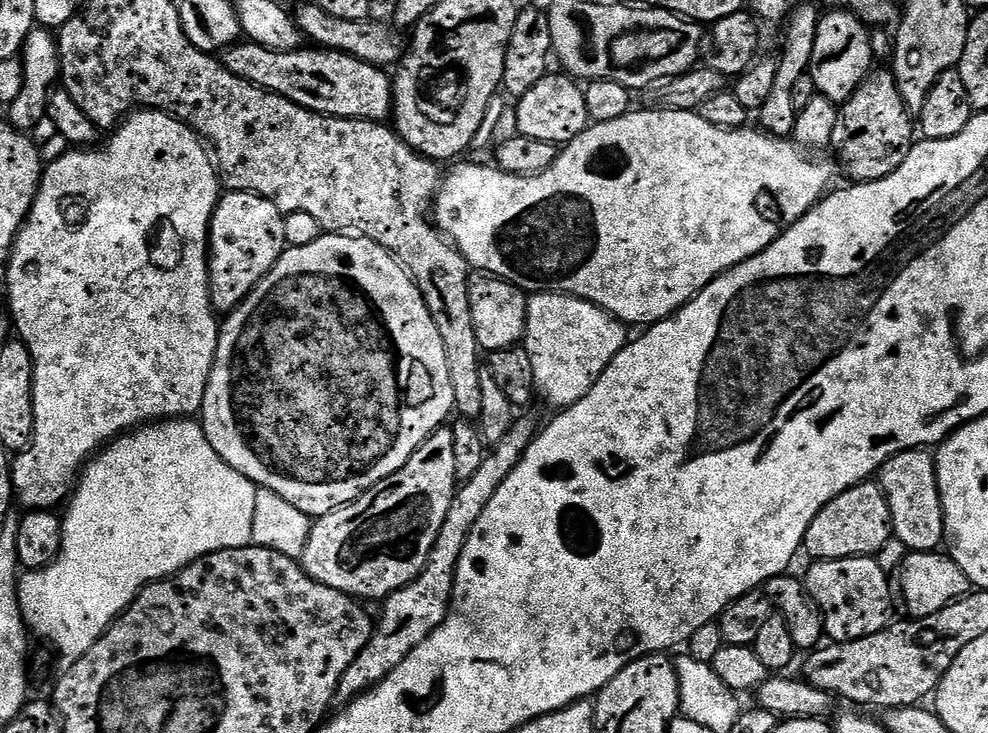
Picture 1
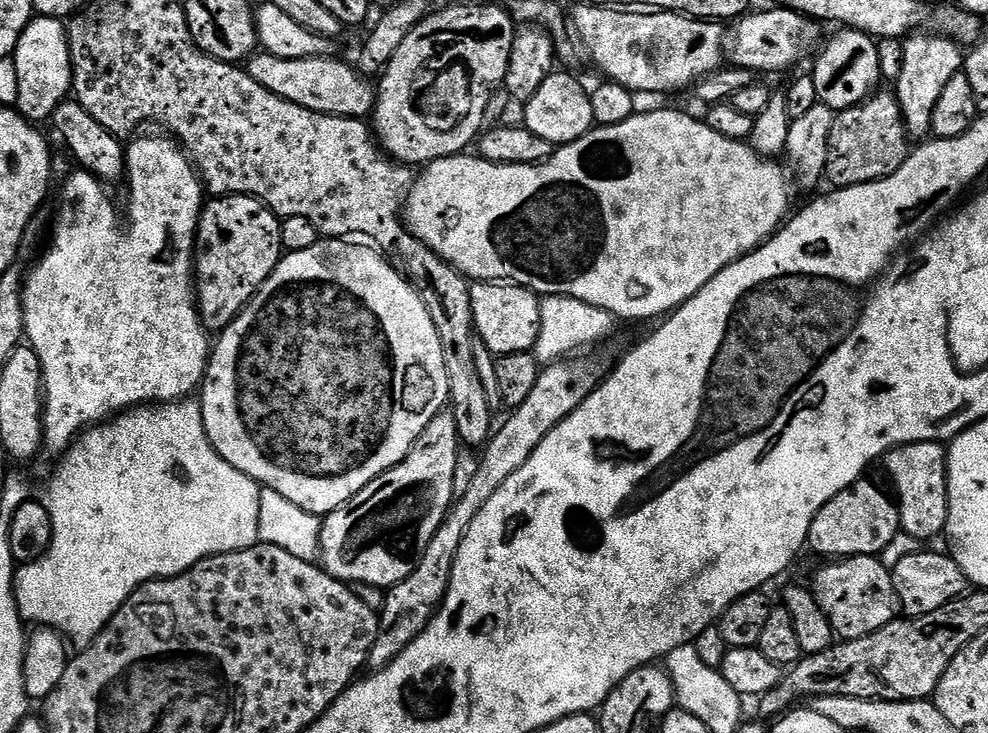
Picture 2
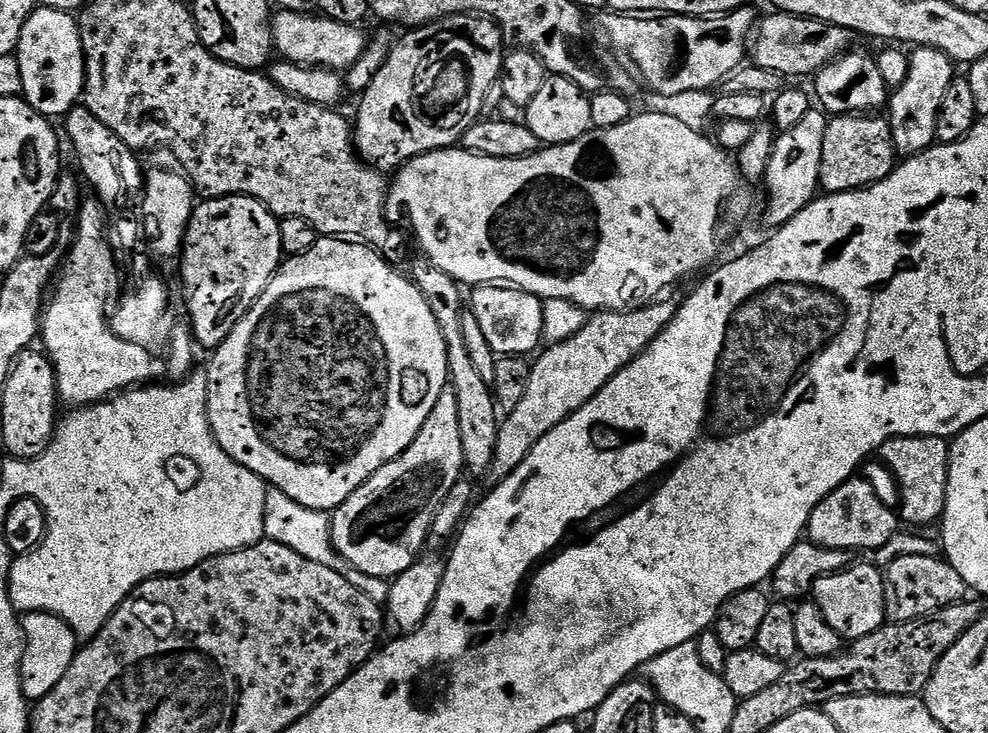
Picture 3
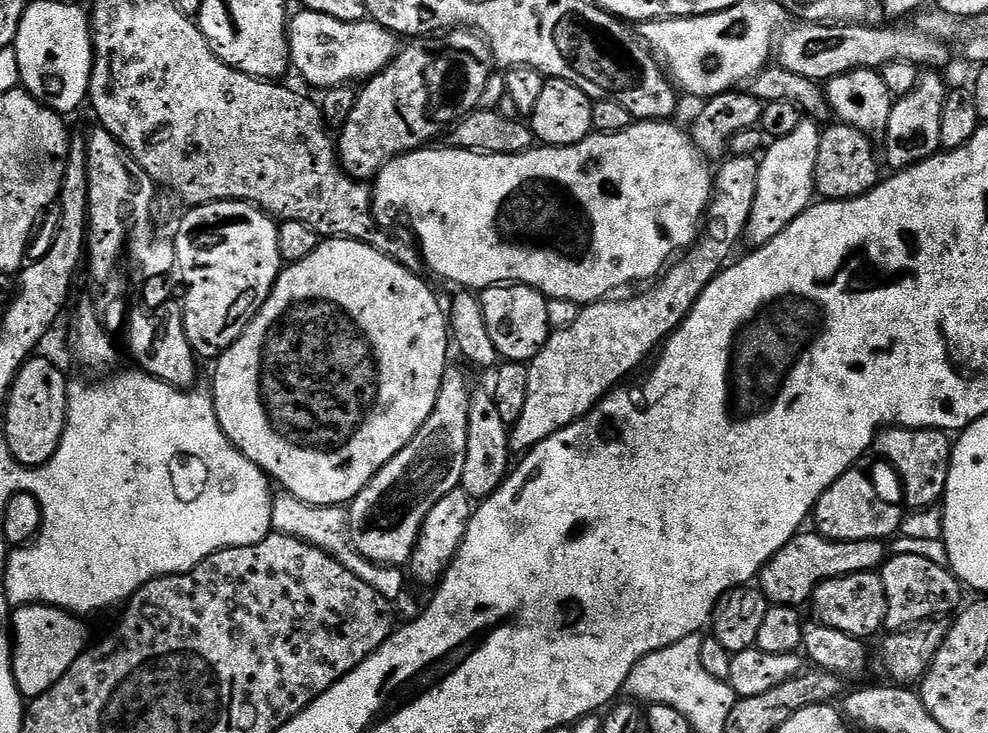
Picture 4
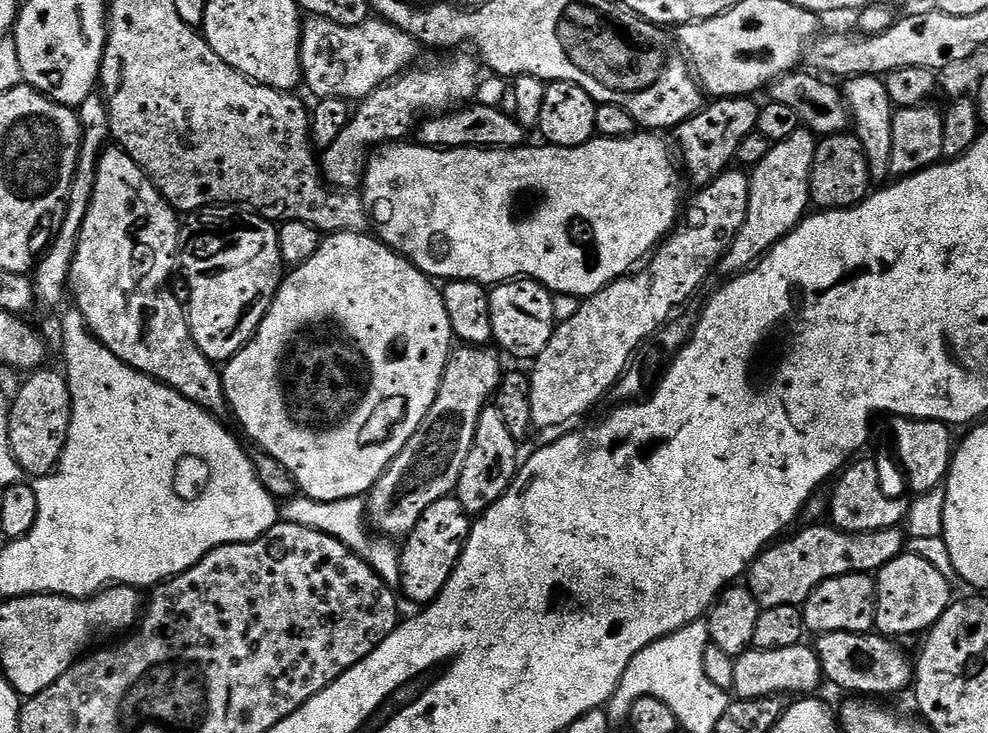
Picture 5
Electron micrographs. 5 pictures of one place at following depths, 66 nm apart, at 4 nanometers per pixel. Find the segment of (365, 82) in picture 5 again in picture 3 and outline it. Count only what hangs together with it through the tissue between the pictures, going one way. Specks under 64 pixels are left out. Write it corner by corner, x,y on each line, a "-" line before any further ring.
277,11
272,18
272,42
290,64
301,64
304,68
327,68
329,72
344,74
362,57
369,37
360,33
355,24
334,22
319,14

